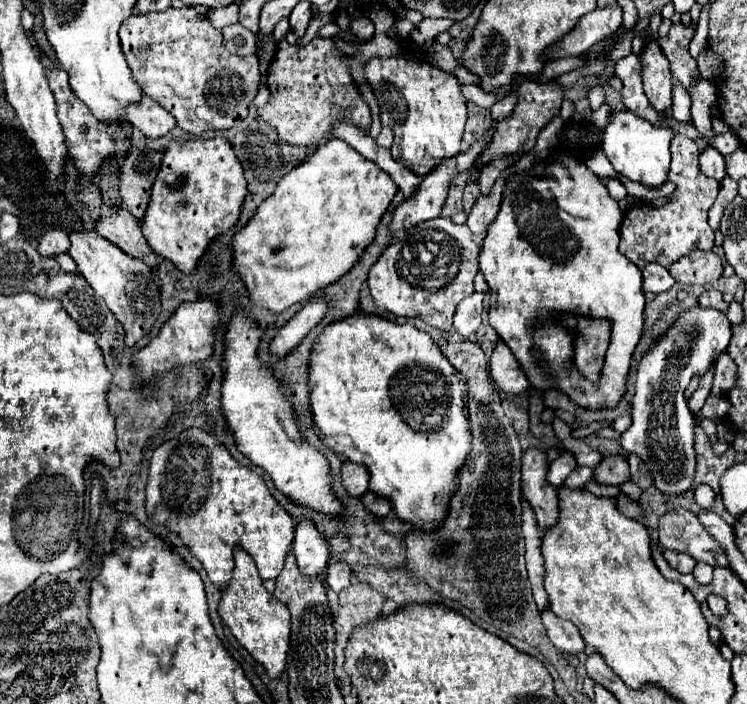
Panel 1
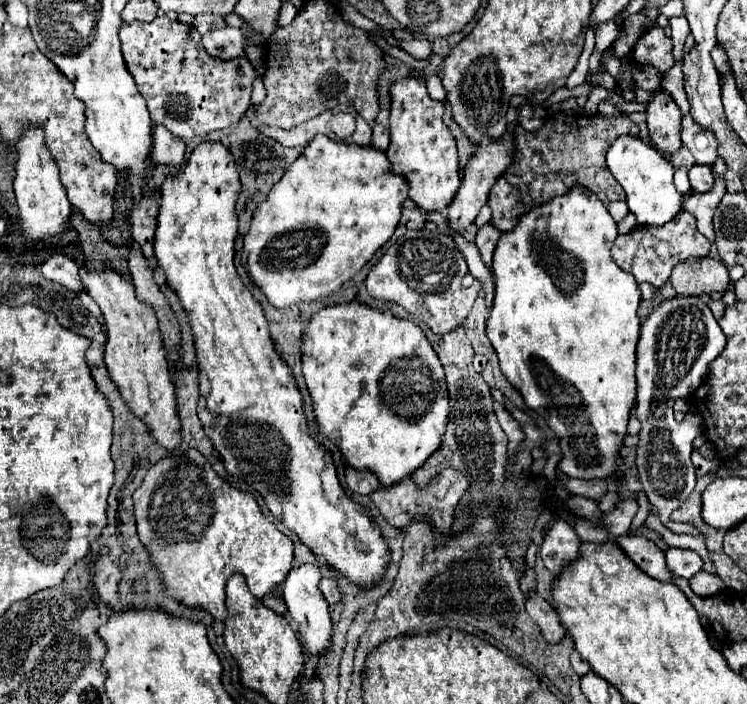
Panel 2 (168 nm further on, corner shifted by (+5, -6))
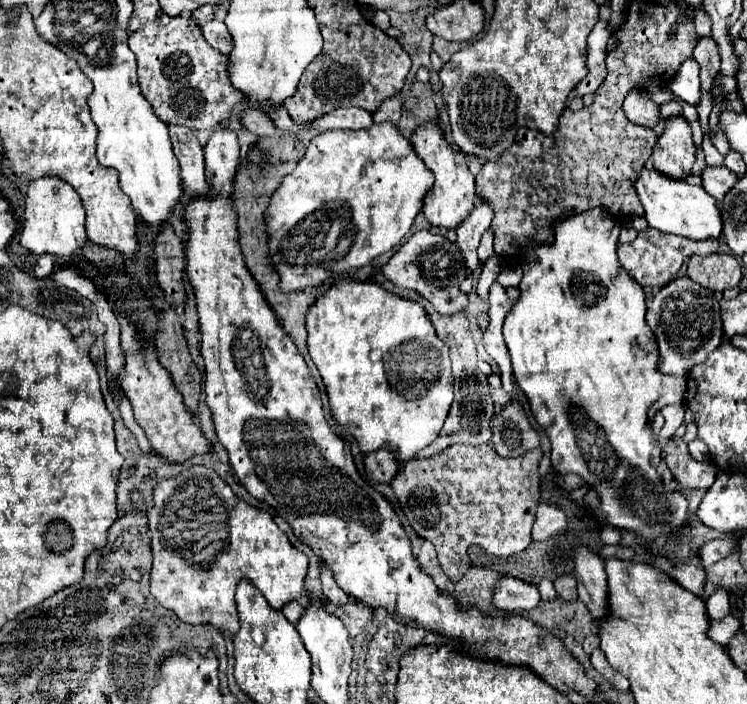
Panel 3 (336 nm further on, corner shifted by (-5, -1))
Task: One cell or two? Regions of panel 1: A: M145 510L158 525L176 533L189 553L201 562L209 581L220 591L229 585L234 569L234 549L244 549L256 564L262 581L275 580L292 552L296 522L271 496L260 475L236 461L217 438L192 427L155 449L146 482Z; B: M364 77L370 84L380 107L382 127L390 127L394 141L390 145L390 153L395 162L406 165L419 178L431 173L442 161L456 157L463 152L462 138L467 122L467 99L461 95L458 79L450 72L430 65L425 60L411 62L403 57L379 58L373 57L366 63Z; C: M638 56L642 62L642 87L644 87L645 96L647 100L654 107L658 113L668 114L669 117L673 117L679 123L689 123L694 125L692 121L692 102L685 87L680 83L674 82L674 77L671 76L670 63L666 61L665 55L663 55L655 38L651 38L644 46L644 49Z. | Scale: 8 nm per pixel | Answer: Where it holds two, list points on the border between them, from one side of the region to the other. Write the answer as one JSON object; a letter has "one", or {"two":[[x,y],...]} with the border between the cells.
{"A":"one","B":"one","C":{"two":[[675,83],[671,91],[672,105],[669,114]]}}

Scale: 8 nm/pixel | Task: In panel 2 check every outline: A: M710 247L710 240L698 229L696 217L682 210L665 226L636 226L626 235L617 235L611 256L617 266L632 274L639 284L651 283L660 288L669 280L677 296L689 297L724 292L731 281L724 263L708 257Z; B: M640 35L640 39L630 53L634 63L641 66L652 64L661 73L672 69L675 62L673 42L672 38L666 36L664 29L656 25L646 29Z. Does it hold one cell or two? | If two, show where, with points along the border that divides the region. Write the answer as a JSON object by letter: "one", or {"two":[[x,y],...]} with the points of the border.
{"A":{"two":[[707,256],[690,257],[678,262],[671,269],[669,279]]},"B":"one"}

